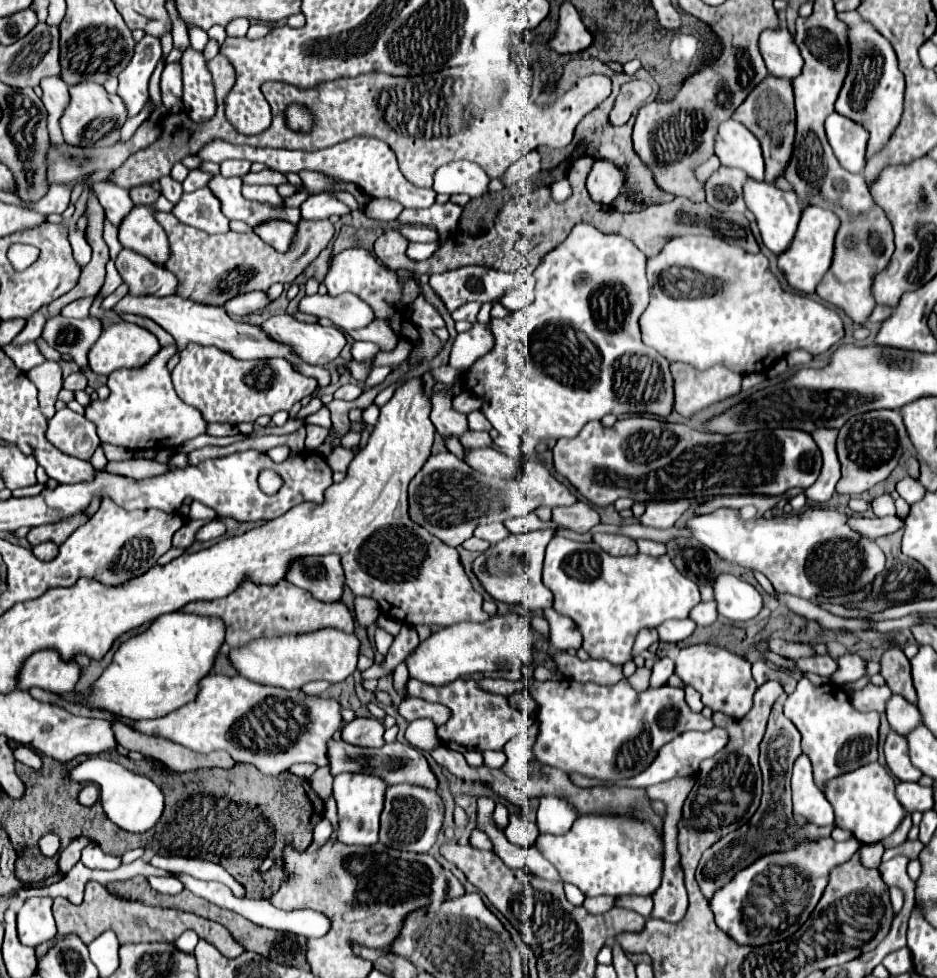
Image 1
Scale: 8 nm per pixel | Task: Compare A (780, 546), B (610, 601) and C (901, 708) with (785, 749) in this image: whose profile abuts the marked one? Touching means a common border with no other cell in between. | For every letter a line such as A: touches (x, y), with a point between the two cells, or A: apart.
A: apart
B: apart
C: apart

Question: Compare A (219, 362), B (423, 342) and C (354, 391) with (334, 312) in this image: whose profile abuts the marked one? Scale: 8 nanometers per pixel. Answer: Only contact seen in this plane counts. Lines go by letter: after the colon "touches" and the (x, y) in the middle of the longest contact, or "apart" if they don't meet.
A: apart
B: touches (358, 297)
C: apart

